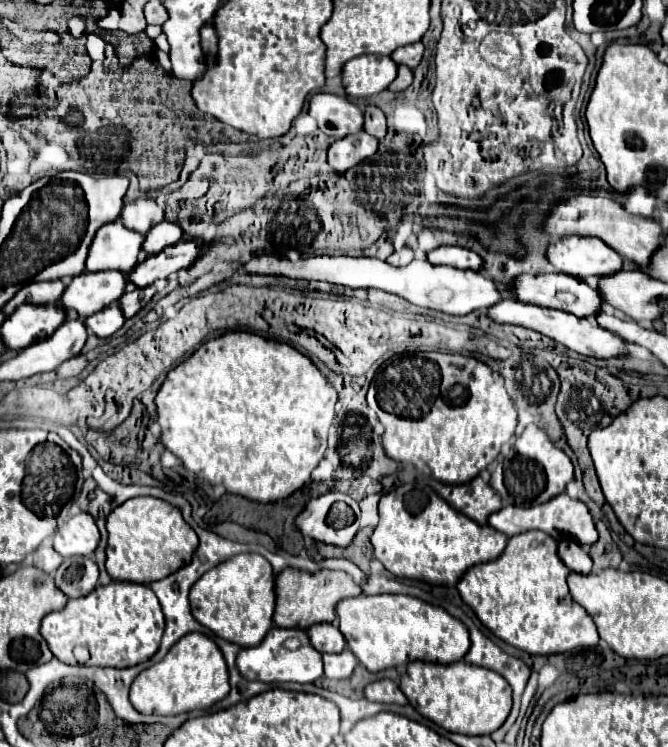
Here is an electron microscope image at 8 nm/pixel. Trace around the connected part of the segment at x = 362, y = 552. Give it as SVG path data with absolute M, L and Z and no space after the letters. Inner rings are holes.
M368 528L360 530L354 538L354 542L346 548L336 548L336 546L328 546L328 544L318 544L316 552L320 554L320 558L346 558L352 560L354 564L358 564L366 574L370 574L370 560L374 558L372 554L372 544L370 544L370 532Z

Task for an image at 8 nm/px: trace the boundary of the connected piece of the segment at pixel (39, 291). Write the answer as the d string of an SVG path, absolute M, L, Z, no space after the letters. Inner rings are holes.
M50 280L50 282L32 282L26 284L2 310L6 316L10 316L20 304L56 304L58 296L66 290L64 280Z

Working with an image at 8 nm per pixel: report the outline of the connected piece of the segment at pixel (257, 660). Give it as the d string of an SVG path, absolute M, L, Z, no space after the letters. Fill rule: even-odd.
M272 628L266 638L254 648L242 648L236 658L236 666L246 680L260 680L260 682L314 682L322 676L322 654L310 648L308 636L304 630L286 630L286 628ZM298 638L300 648L288 650L284 640Z

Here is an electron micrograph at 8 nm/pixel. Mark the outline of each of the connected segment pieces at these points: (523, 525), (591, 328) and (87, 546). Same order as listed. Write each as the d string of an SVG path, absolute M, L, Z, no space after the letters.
M560 494L560 496L552 498L550 502L530 506L530 508L506 506L490 516L490 526L506 536L516 536L516 534L528 532L528 530L542 530L542 532L550 534L552 538L566 536L566 538L578 540L578 544L582 544L582 546L590 546L598 540L598 532L596 532L596 526L592 522L588 508L580 500L572 500L568 494Z
M502 300L502 302L488 308L488 318L494 320L496 324L514 324L514 326L524 326L524 328L536 330L536 332L568 346L570 350L584 354L584 356L612 358L612 356L622 356L622 354L628 352L624 340L614 336L612 332L600 328L594 318L578 318L574 314L554 310L554 308L542 308L542 306L526 304L526 302L518 302L518 300Z
M86 512L70 518L54 536L54 550L60 556L88 556L96 550L100 532Z

